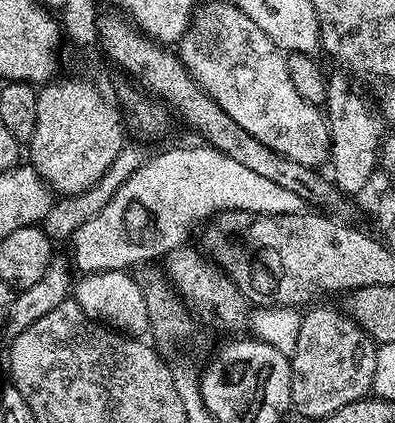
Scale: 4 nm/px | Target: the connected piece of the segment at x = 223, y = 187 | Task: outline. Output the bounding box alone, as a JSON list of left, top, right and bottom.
[72,145,308,273]

